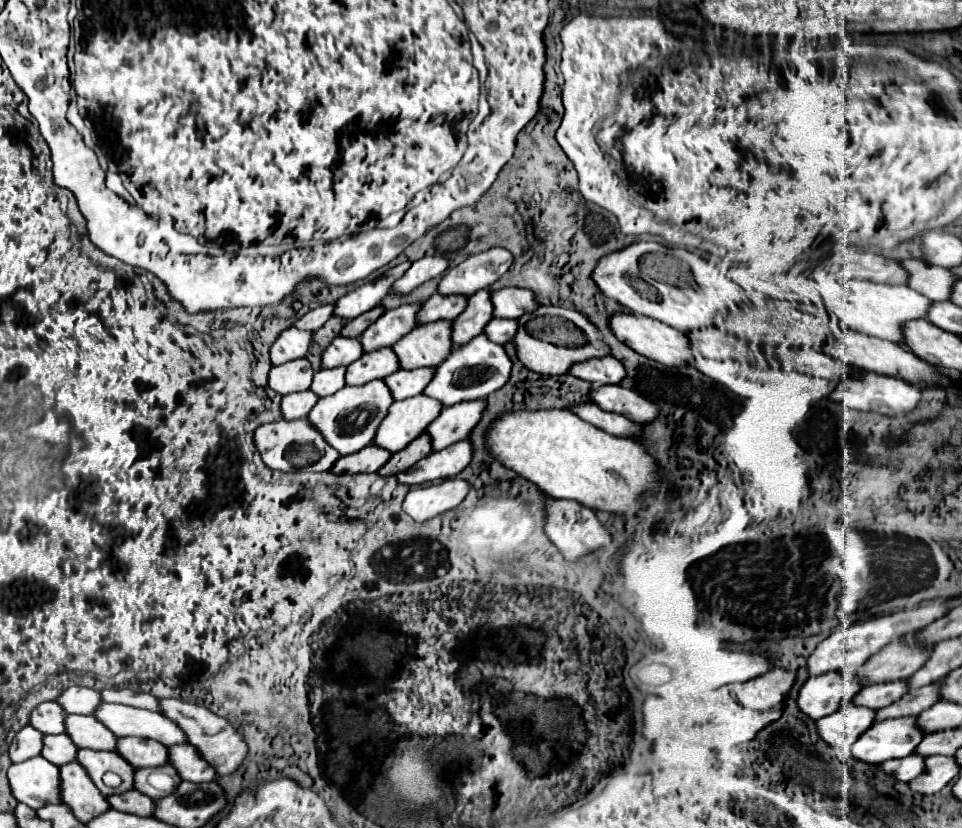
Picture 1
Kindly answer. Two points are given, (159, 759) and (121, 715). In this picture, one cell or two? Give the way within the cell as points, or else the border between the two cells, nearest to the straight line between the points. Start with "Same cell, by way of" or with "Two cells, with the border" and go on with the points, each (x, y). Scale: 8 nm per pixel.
Two cells, with the border (119, 737), (148, 738), (151, 740), (156, 740), (157, 742), (160, 742), (161, 744), (164, 744), (166, 747), (168, 747)

